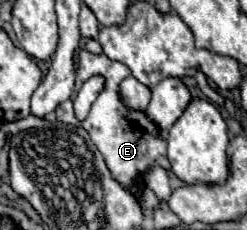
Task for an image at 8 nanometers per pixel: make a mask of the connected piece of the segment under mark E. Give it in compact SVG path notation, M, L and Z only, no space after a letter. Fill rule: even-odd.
M81 50L79 52L79 66L77 66L77 86L81 86L83 80L89 80L91 76L103 76L105 78L105 88L99 92L97 100L93 102L91 110L89 110L89 116L85 120L77 120L75 118L75 112L73 112L73 96L59 104L55 114L57 114L57 120L63 122L63 124L75 124L75 126L81 126L89 132L93 144L99 148L99 152L105 156L105 162L107 162L107 168L113 172L113 176L123 184L123 188L127 188L129 192L135 194L135 180L141 176L141 172L145 172L147 168L159 164L167 170L171 170L169 166L169 160L167 160L167 144L165 140L159 138L159 128L153 124L153 122L129 122L127 116L145 116L143 112L137 112L137 110L131 110L123 104L121 96L119 96L119 82L123 78L127 78L131 72L125 64L121 62L115 62L111 58L107 58L105 54L91 54L87 50Z

